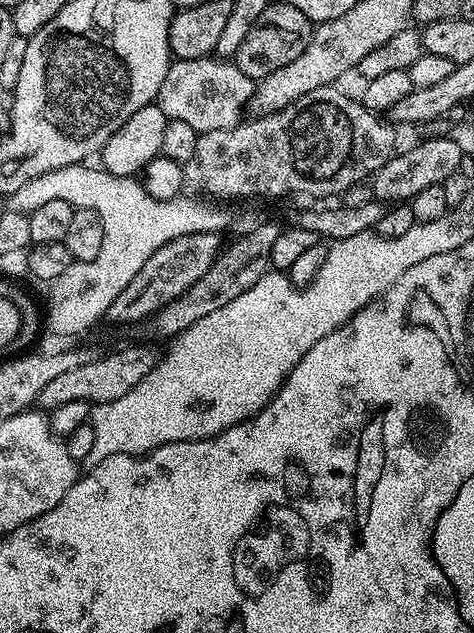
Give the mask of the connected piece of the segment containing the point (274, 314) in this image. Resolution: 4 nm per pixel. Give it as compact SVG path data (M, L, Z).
M415 221L411 225L395 237L383 237L377 235L378 232L370 230L332 244L317 276L301 290L293 285L288 274L270 270L247 291L242 290L233 302L190 325L172 340L167 355L164 358L162 356L154 369L129 393L125 393L125 397L112 403L100 403L92 408L89 418L90 426L93 425L91 461L94 464L100 463L110 455L146 455L155 447L166 443L210 439L227 431L233 424L254 418L260 409L275 398L276 392L283 387L288 374L300 363L305 353L325 337L323 333L281 333L281 312L287 313L288 305L293 307L293 303L305 303L311 295L339 297L339 293L351 293L351 285L363 285L363 277L378 277L383 283L395 282L413 265L420 264L437 253L455 249L455 241L445 243L443 223Z

